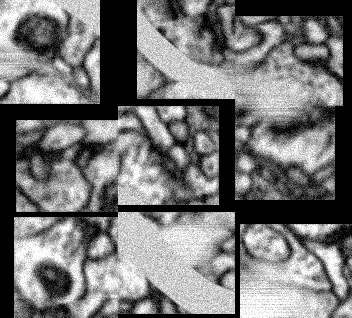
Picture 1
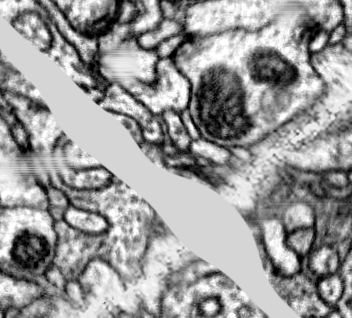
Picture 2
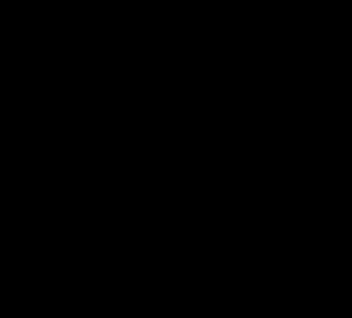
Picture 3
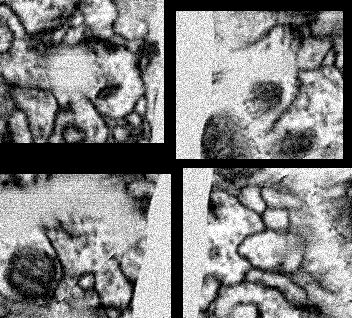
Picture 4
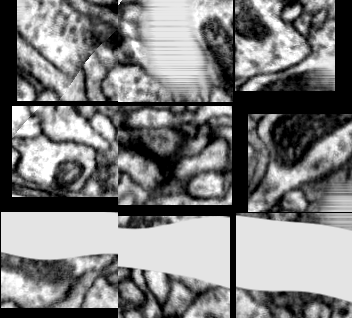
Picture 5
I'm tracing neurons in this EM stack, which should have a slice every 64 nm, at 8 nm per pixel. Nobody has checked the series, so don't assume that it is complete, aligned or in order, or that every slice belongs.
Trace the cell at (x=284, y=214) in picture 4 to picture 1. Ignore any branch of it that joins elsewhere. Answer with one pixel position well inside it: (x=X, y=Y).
(x=239, y=184)

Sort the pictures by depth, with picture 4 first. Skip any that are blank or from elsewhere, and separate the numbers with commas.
4, 1, 2, 5

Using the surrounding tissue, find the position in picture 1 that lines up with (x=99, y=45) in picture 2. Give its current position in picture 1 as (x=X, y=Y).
(x=340, y=251)

